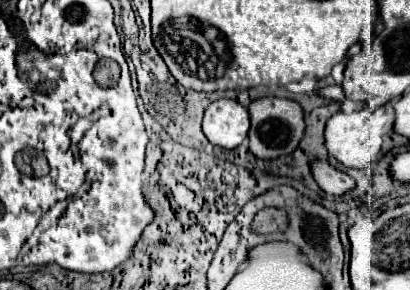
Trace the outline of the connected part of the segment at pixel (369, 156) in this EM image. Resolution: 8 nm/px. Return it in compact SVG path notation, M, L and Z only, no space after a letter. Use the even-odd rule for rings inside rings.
M370 108L354 110L350 114L340 110L326 124L326 132L324 132L326 146L328 146L330 154L336 160L340 160L342 164L346 164L350 168L370 168L372 164L380 162L380 158L382 158L384 134L392 130L392 120L394 120L394 116L388 116L386 108L376 110L374 120L372 120L372 110ZM372 122L374 122L374 130L372 130Z

